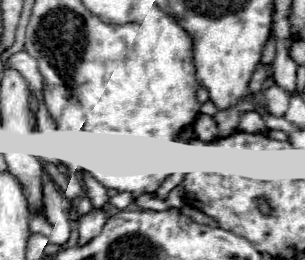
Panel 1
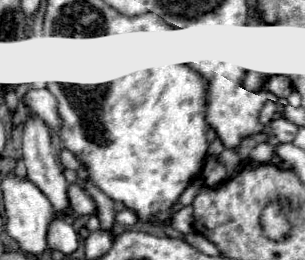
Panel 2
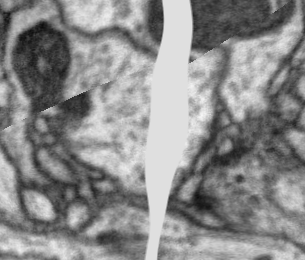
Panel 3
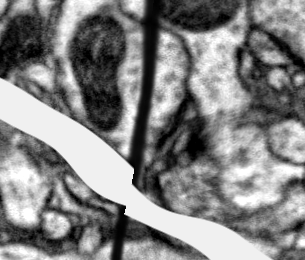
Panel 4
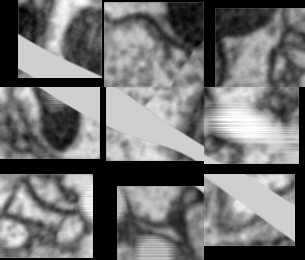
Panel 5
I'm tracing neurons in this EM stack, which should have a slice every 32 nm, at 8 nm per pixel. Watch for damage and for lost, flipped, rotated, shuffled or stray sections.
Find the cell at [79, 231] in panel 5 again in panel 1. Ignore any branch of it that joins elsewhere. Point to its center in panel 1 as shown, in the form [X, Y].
[90, 226]

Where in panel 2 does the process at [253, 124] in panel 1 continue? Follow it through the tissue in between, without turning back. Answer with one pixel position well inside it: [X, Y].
[263, 152]

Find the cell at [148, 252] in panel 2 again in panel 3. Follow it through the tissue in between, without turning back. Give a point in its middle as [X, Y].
[124, 243]

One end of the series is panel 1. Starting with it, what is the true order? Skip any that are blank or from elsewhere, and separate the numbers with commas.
1, 2, 3, 4, 5

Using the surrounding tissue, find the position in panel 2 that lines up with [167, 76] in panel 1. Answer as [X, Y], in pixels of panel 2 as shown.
[176, 117]

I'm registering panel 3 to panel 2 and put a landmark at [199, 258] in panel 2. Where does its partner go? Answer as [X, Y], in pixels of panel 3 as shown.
[200, 230]

